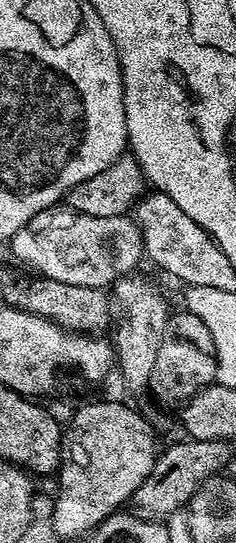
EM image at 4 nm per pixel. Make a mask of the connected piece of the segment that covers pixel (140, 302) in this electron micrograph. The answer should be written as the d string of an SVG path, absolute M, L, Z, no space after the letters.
M130 274L127 275L124 278L121 278L118 280L118 282L114 283L113 286L113 291L115 290L115 298L113 294L113 300L115 303L115 300L118 304L118 306L121 308L123 312L123 318L117 328L117 334L115 338L113 337L113 345L116 349L116 361L117 361L117 374L119 370L119 374L121 376L121 380L117 381L115 385L109 387L105 394L103 394L104 401L111 402L111 403L117 403L117 404L124 404L126 407L133 407L135 409L140 409L143 407L142 405L144 404L144 396L148 395L148 392L150 391L150 382L151 382L151 376L153 372L153 366L156 363L157 360L157 351L159 347L161 346L161 337L164 335L164 328L165 324L167 323L168 318L171 315L171 310L170 308L167 308L167 304L164 300L164 298L159 294L158 290L147 280L137 276L138 274Z

